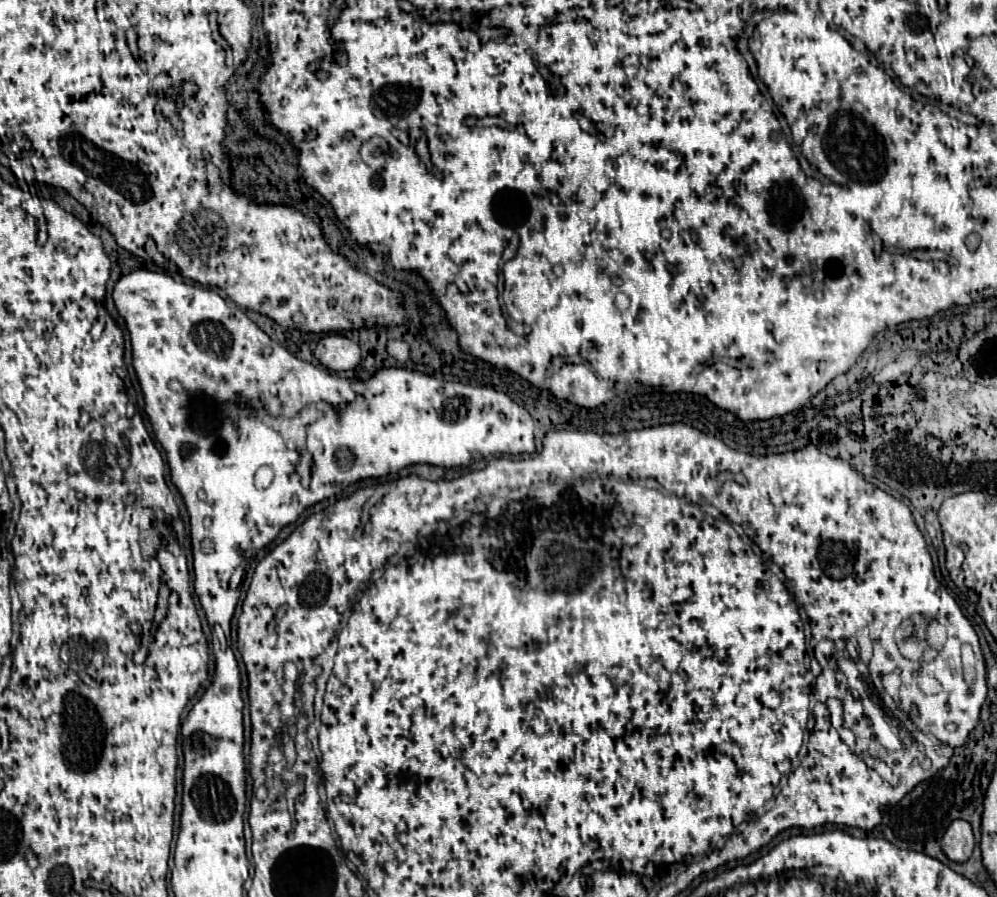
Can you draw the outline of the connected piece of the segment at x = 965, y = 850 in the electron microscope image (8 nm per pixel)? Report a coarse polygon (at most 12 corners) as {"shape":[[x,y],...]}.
{"shape":[[953,821],[941,839],[943,853],[965,863],[973,853],[971,825]]}

